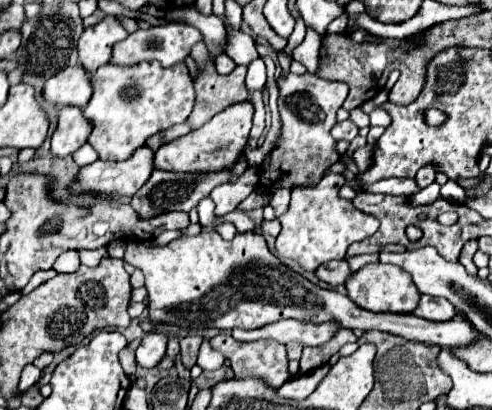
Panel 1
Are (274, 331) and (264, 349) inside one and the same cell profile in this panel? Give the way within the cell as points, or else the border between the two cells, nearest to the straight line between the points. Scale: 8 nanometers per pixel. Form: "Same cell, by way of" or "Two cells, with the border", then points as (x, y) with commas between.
Two cells, with the border (231, 332), (233, 338), (235, 338), (235, 340), (238, 340), (239, 342), (252, 342), (257, 340), (271, 339), (283, 343), (285, 345)

